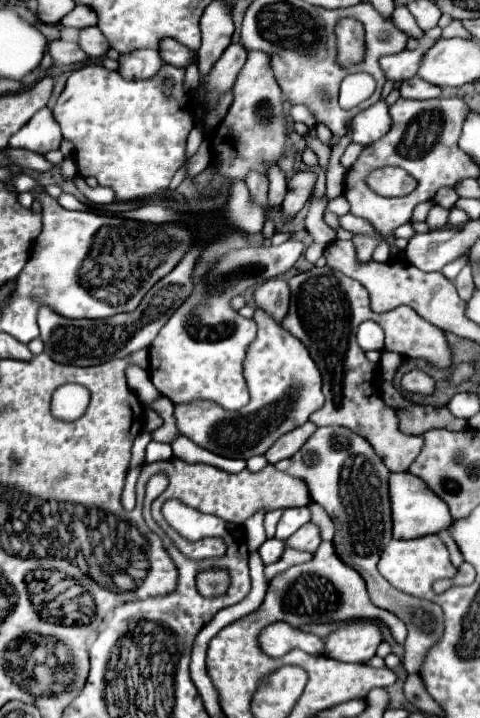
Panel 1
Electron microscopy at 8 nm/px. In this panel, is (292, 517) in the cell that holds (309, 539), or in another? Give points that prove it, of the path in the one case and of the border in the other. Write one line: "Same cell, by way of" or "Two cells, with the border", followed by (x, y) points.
Two cells, with the border (284, 541), (287, 538), (289, 538), (289, 536), (292, 536), (295, 532), (297, 532), (297, 530), (299, 530), (301, 526), (308, 524), (310, 521)

